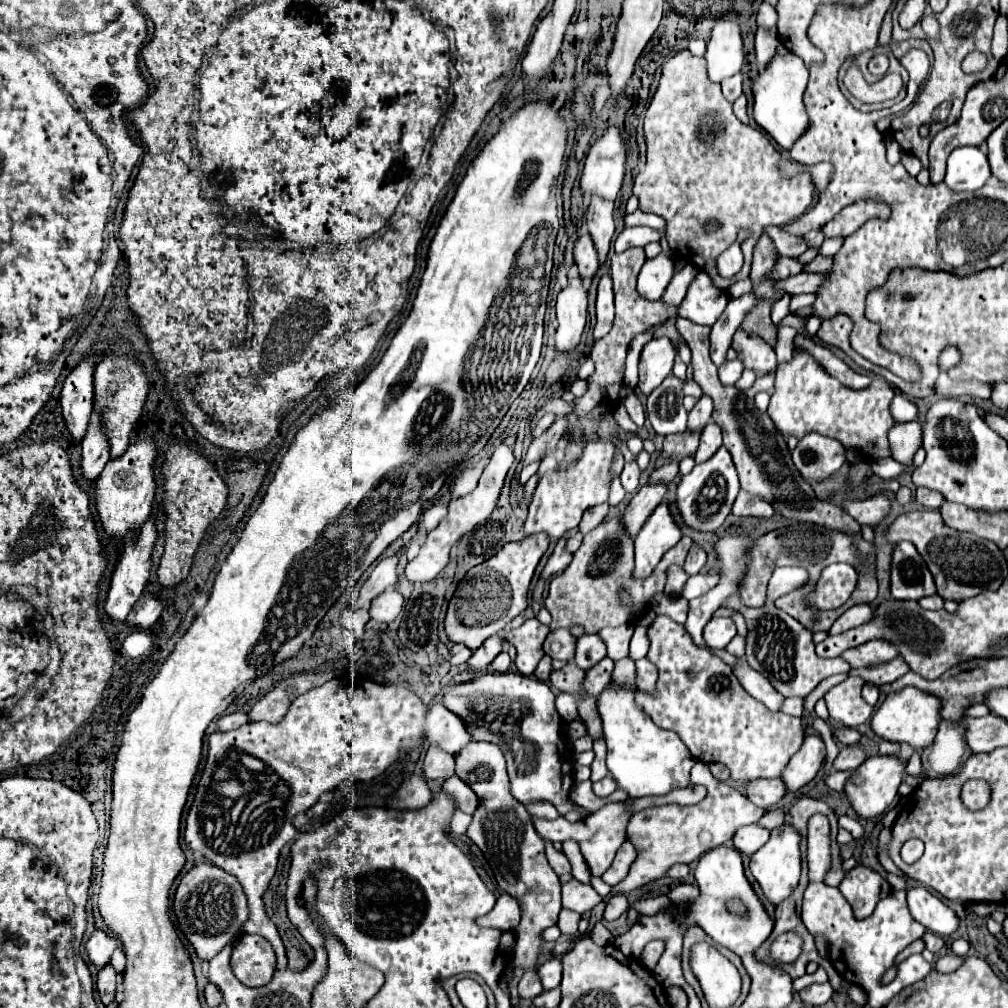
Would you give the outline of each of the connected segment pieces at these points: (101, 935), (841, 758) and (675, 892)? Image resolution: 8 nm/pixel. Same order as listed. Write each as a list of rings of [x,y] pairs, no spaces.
[[[98,929],[92,933],[92,937],[86,943],[88,959],[96,969],[102,969],[110,963],[114,949],[116,949],[116,939],[104,931],[98,931]]]
[[[842,747],[832,763],[832,771],[854,771],[866,759],[860,747]]]
[[[680,883],[678,887],[674,887],[674,889],[668,893],[670,901],[680,903],[680,905],[684,905],[684,903],[688,903],[688,901],[694,901],[698,895],[700,895],[698,887],[696,887],[696,885],[688,885],[688,883]]]

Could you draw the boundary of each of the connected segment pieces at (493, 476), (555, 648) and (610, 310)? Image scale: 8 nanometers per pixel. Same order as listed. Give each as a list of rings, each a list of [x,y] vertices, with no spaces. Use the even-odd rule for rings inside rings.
[[[504,443],[496,447],[490,463],[488,463],[488,469],[484,469],[480,481],[478,481],[478,487],[464,495],[464,497],[458,497],[458,499],[452,499],[450,505],[448,505],[448,515],[440,521],[440,525],[428,533],[426,537],[426,543],[422,545],[420,553],[416,559],[412,559],[408,565],[406,565],[406,579],[412,581],[412,583],[426,583],[426,581],[432,581],[450,561],[450,549],[452,545],[462,537],[466,535],[468,531],[472,531],[476,525],[484,523],[490,513],[494,511],[496,507],[496,501],[500,497],[500,491],[504,487],[504,479],[506,479],[506,473],[510,469],[510,465],[514,463],[514,455],[510,451],[510,447],[506,447]]]
[[[554,631],[544,641],[544,653],[552,659],[560,661],[572,661],[576,651],[576,639],[568,631]]]
[[[604,275],[598,283],[598,299],[596,299],[596,327],[594,339],[602,339],[614,321],[614,293],[612,293],[612,279]]]

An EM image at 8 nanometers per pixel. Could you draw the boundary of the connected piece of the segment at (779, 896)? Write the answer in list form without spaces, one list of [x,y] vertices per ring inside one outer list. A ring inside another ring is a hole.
[[[784,823],[780,829],[772,829],[768,843],[752,855],[750,871],[752,871],[754,879],[758,881],[764,897],[774,907],[780,905],[784,899],[788,899],[800,879],[800,835],[798,835],[798,831],[788,827],[788,823]]]

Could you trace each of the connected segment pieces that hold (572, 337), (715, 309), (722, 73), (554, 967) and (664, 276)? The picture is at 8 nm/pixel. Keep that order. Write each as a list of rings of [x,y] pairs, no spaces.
[[[580,277],[572,279],[570,285],[558,295],[556,315],[556,353],[570,355],[578,347],[586,325],[586,289]]]
[[[704,271],[692,279],[684,301],[678,307],[678,315],[698,323],[698,325],[714,325],[722,315],[728,303],[728,293],[712,287],[712,281]]]
[[[718,21],[712,29],[712,39],[706,51],[708,77],[712,81],[722,81],[724,77],[736,75],[744,65],[742,35],[736,21]]]
[[[552,957],[548,961],[544,961],[538,967],[538,977],[544,985],[544,989],[554,989],[560,985],[560,977],[562,977],[562,965],[560,965],[560,957]]]
[[[660,253],[654,259],[648,259],[638,275],[638,291],[644,299],[658,301],[674,275],[674,261]]]

